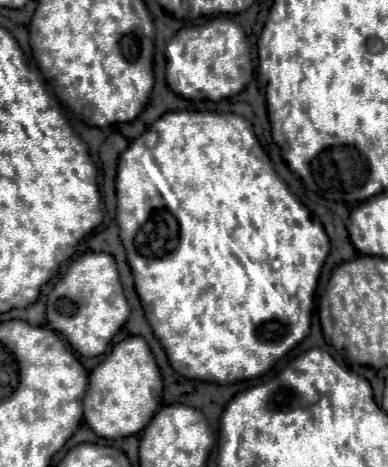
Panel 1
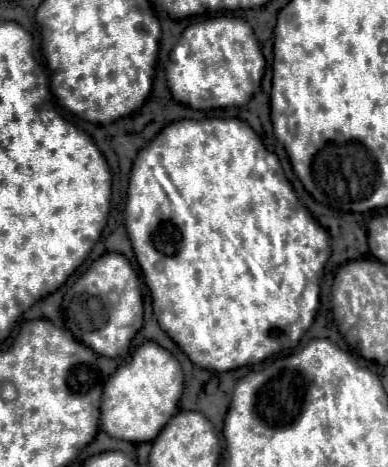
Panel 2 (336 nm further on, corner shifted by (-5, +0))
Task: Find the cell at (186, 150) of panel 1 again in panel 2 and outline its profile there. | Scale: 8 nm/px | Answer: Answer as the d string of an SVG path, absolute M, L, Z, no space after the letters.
M206 118L203 120L179 120L165 126L159 132L159 136L155 140L151 140L151 144L145 146L137 154L135 160L139 160L139 162L133 164L131 178L129 178L125 224L127 224L127 234L131 238L137 262L143 276L145 276L145 282L151 290L153 314L155 314L159 326L173 338L175 344L181 346L181 350L189 356L189 360L193 364L197 364L205 370L215 370L215 372L227 372L227 370L235 370L235 368L241 368L241 366L257 364L257 362L263 362L265 358L269 358L269 356L273 356L281 350L295 348L299 344L301 336L305 334L305 330L311 326L311 322L315 318L315 312L317 312L317 306L319 306L319 279L323 274L331 248L329 248L327 232L307 212L307 208L297 200L291 184L287 182L287 178L281 170L279 158L261 144L259 136L253 132L253 128L247 122L243 122L239 118L229 118L229 120Z

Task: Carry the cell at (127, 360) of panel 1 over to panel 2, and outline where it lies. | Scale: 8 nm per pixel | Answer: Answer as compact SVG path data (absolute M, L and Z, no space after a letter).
M147 342L143 344L131 364L117 368L117 372L105 382L101 402L101 428L113 438L127 442L153 442L169 418L177 412L177 404L183 392L183 370L177 358L165 348Z

